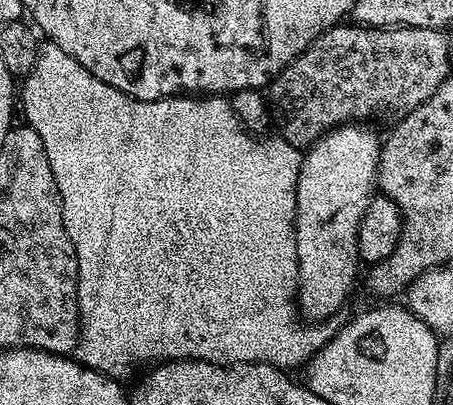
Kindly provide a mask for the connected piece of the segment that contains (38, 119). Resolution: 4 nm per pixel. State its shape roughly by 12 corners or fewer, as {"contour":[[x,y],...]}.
{"contour":[[46,41],[73,358],[301,368],[303,152]]}

